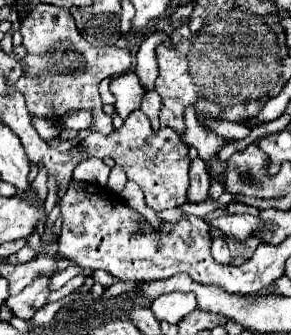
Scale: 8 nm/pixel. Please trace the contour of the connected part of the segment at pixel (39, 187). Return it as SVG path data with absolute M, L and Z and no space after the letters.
M40 168L37 177L32 182L32 187L37 194L37 199L42 203L45 203L47 198L48 188L47 188L48 175L44 168Z

